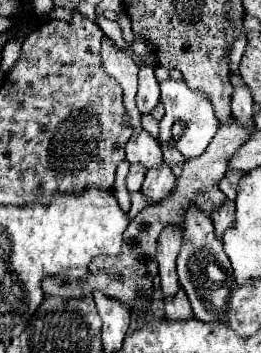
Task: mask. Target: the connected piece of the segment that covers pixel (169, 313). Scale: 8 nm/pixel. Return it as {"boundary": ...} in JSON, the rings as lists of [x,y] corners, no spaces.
{"boundary":[[[180,289],[172,299],[166,299],[166,319],[190,319],[192,317],[192,307],[186,299],[186,293]]]}

